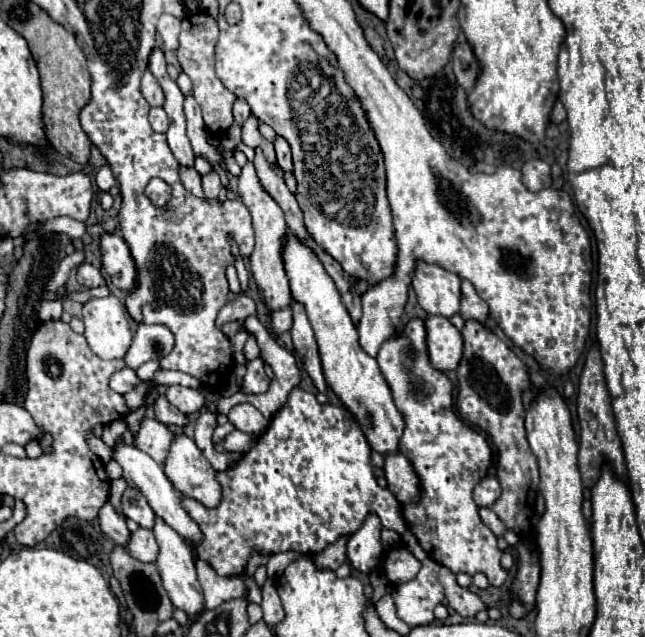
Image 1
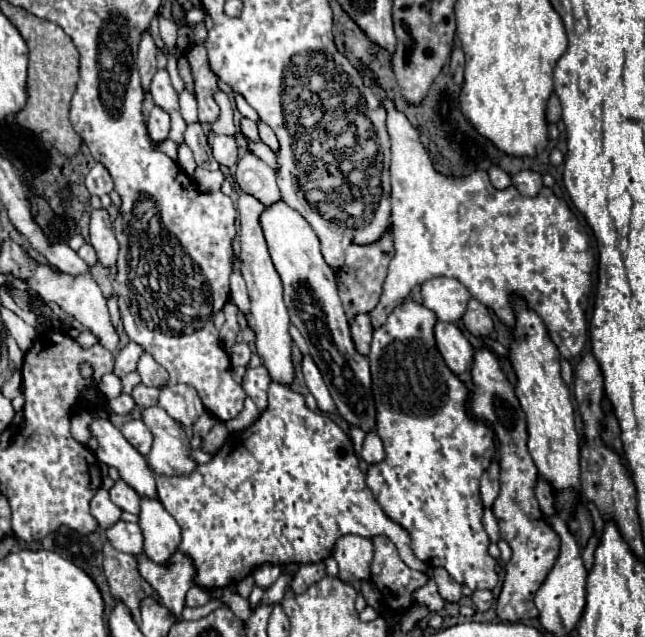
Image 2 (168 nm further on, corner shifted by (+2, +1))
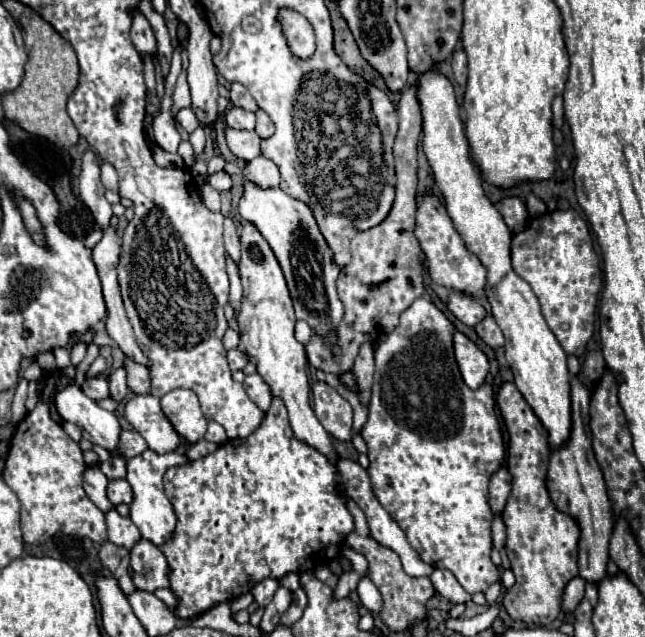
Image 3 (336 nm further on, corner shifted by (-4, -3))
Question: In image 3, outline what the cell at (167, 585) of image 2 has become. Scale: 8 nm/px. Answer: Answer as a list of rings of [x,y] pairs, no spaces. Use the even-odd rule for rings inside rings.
[[[139,540],[131,548],[131,568],[137,590],[155,592],[157,588],[169,588],[169,564],[155,544]]]

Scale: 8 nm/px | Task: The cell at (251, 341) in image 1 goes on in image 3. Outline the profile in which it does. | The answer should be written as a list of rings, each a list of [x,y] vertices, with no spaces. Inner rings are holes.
[[[235,348],[235,350],[229,350],[229,352],[227,352],[227,360],[229,360],[231,370],[243,370],[245,364],[249,362],[249,356],[243,354],[239,348]]]

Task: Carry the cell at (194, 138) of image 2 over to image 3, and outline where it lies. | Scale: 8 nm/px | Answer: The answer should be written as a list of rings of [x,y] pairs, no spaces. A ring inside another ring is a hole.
[[[225,170],[215,172],[215,174],[209,176],[209,184],[211,184],[215,190],[219,190],[219,192],[229,190],[229,188],[231,188],[231,176],[229,176]]]

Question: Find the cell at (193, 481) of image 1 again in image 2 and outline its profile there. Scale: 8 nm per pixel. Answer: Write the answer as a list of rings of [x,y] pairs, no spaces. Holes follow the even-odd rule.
[[[139,408],[141,420],[153,434],[153,446],[145,456],[155,474],[189,474],[195,470],[191,458],[189,438],[185,436],[179,422],[175,422],[163,408]]]

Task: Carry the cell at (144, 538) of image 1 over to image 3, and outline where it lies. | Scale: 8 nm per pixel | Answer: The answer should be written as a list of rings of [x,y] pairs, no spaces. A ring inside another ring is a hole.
[[[109,510],[105,514],[107,520],[107,532],[115,546],[121,546],[125,550],[131,550],[137,544],[137,538],[141,538],[137,526],[129,518],[121,518],[117,510]]]

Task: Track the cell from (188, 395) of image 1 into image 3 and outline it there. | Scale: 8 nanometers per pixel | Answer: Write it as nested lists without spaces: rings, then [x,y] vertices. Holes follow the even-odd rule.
[[[173,390],[161,398],[161,408],[173,428],[187,442],[197,442],[207,430],[207,420],[201,412],[199,398],[193,390]]]

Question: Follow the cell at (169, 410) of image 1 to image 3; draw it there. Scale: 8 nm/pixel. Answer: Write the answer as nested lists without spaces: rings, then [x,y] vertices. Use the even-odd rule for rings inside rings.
[[[125,358],[125,368],[127,368],[127,384],[131,388],[133,394],[151,394],[149,386],[151,386],[151,378],[149,378],[149,370],[141,364],[131,362],[129,358]]]

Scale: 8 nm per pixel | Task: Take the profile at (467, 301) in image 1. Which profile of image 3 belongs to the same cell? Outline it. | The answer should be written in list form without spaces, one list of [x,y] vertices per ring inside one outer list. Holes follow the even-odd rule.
[[[485,316],[485,318],[475,326],[475,332],[477,332],[477,336],[479,336],[485,344],[489,344],[491,348],[503,346],[503,332],[501,332],[501,328],[497,326],[497,322],[495,322],[493,316]]]

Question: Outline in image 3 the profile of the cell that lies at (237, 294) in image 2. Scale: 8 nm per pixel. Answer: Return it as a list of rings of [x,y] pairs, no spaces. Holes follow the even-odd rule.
[[[227,218],[227,222],[225,222],[225,234],[223,236],[225,236],[225,250],[227,250],[229,258],[237,264],[241,258],[241,242],[239,242],[239,236],[235,232],[231,218]]]

